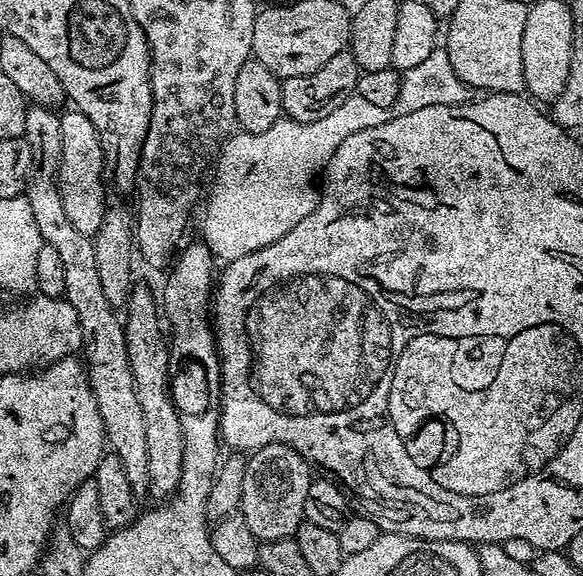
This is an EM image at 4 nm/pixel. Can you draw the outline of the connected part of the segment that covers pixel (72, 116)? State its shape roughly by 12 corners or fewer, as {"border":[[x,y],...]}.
{"border":[[62,110],[57,180],[79,233],[95,237],[107,210],[95,125]]}

